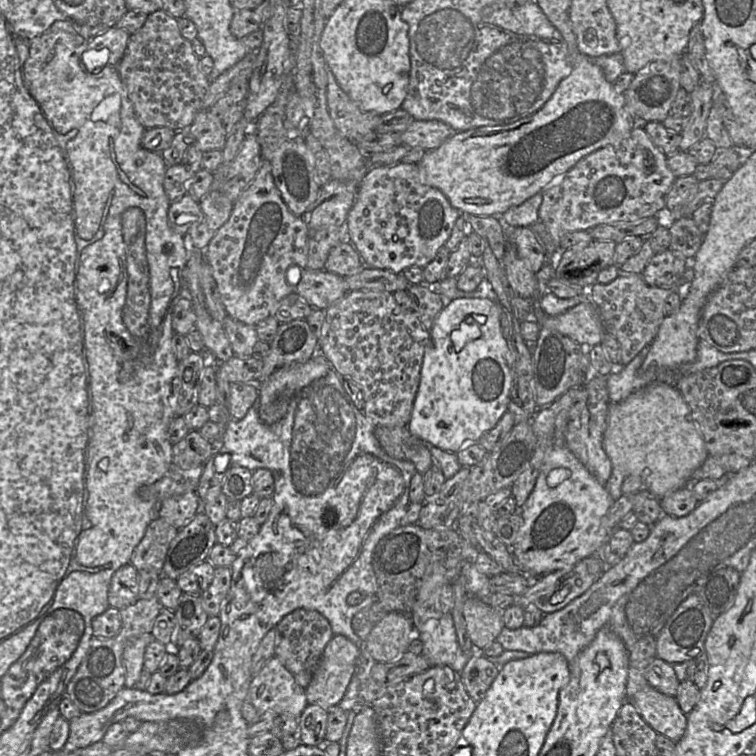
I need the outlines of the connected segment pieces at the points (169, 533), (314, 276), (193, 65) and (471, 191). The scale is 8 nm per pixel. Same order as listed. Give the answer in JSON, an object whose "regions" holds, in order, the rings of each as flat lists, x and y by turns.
{"regions":[[[163,518,154,519,135,547,130,563,138,571,155,572,161,575,169,546,178,531,179,529]],[[302,270,294,293,314,309,325,311,348,292,345,278,325,270]],[[162,9,148,15,144,25,130,35,117,70,128,98,133,104,136,117,143,127,146,129,168,127,174,131,190,127,195,115,201,110,201,105,209,90,209,80,200,72,199,60,192,49,191,42,182,37,177,19]],[[581,56,579,61,574,65,571,73,559,83,550,99,538,112,513,124,499,127,480,127,454,133,438,148,431,151,425,151,423,158,417,165,419,167,422,182,440,190,446,196,451,206,462,213,462,215,492,216,499,218,508,209,519,206,527,199,542,192,546,187,550,186,558,178,567,173,587,155,605,146,620,142,629,135,634,127,640,127,638,126,638,119,641,118,632,114,627,106,624,93,618,92,614,85,606,80,602,69,593,63,589,57]]]}

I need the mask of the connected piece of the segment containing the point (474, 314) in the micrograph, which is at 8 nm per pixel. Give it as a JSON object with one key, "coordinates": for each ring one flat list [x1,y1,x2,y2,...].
{"coordinates":[[457,298,452,301,446,301,445,306,436,317,434,324,430,330,431,338,429,345,427,346,420,370,420,381,416,396,413,402,411,418,407,425,409,432,422,440,423,442,437,447,446,452,457,453,466,444,471,442,479,442,481,437,493,429,501,417,508,411,508,404,510,401,510,392,514,382,514,367,515,359,513,353,508,345,507,340,504,338,501,332,500,316,502,313,502,307,498,302,493,302,488,299,482,298]]}

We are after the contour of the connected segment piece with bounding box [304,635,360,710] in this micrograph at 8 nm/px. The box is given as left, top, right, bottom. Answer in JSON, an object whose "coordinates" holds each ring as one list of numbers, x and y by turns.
{"coordinates":[[333,635,324,648,313,677,304,689,308,704,329,710,339,704,356,670,360,649,343,635]]}

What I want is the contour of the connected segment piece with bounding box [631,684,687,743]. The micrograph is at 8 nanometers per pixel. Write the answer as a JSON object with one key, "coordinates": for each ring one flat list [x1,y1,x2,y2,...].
{"coordinates":[[648,684,635,694,631,702,658,734,676,743,683,737,687,715,681,710,676,697,663,694]]}

